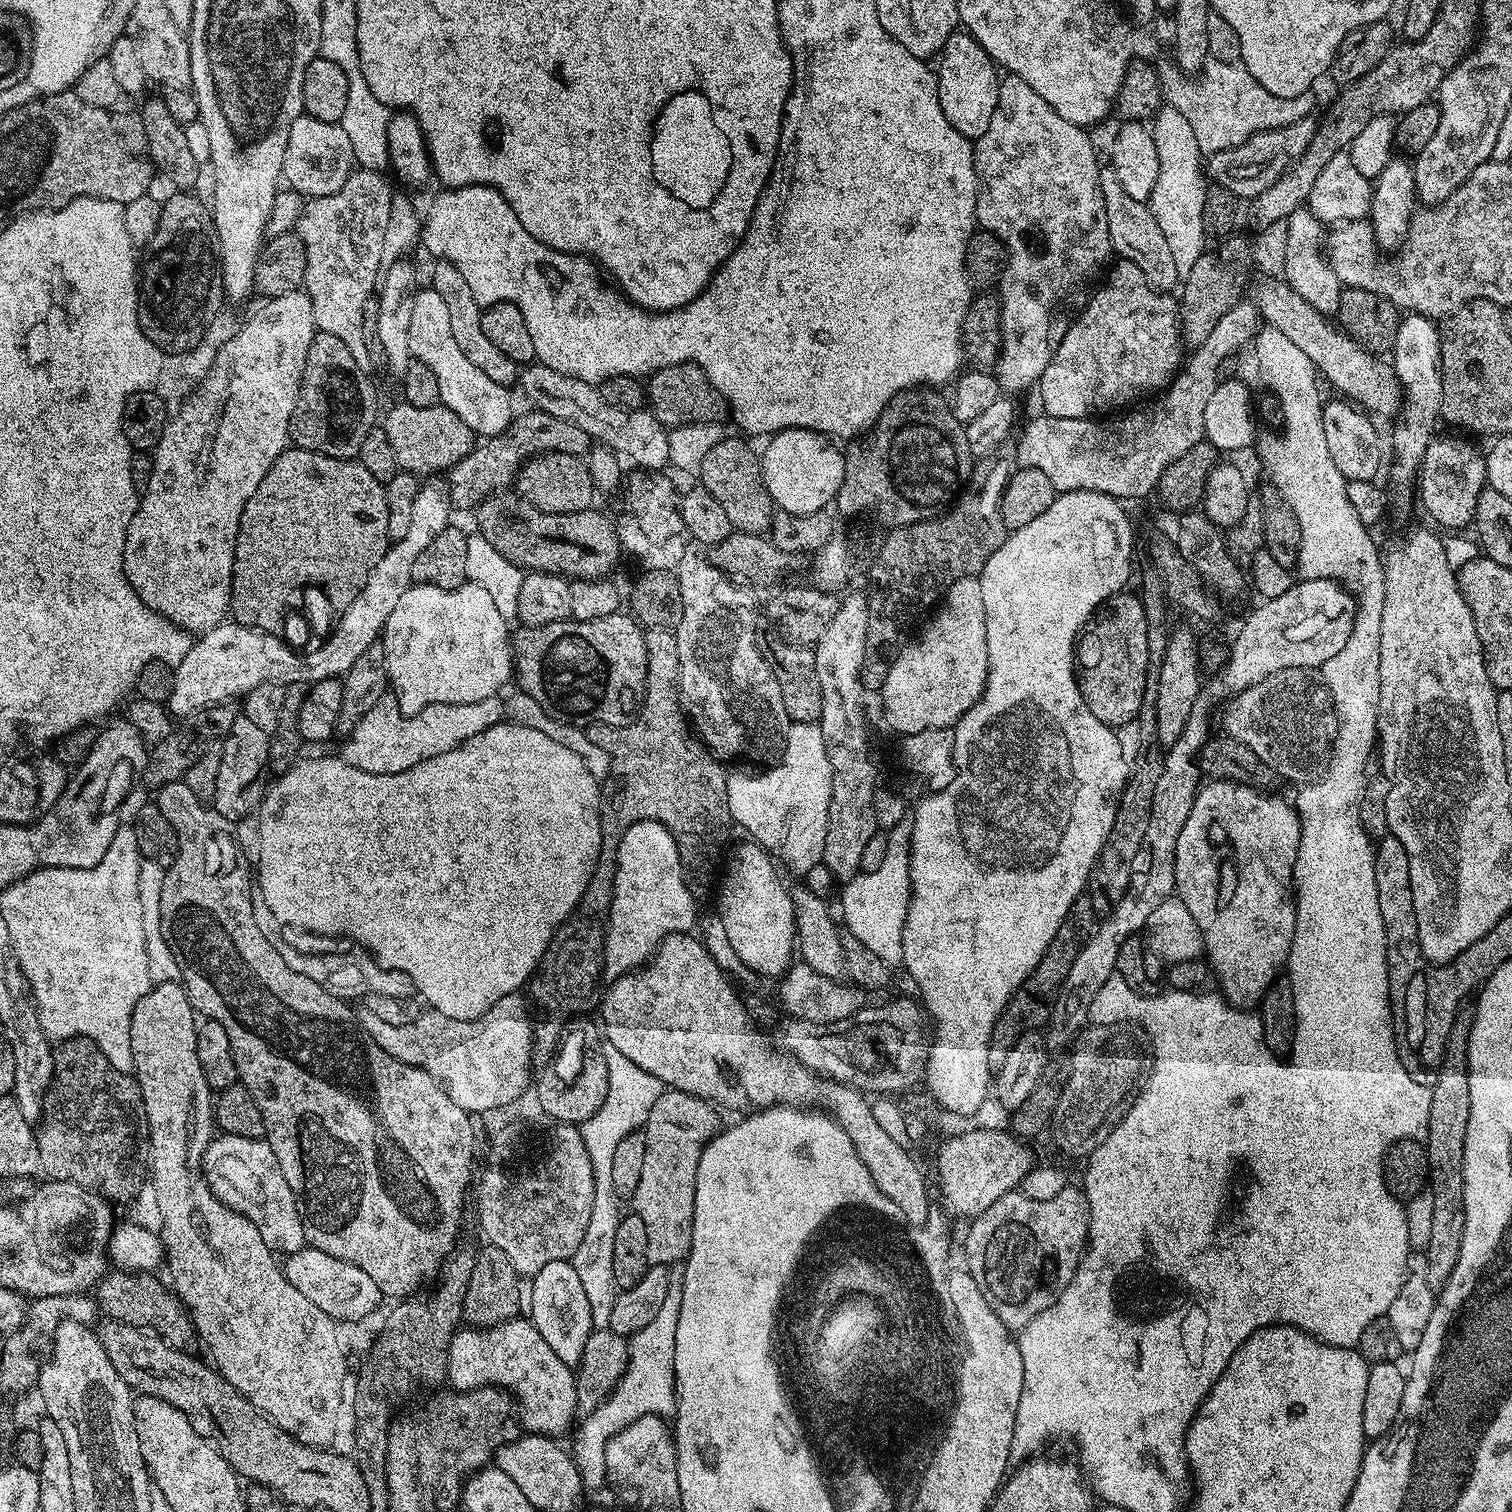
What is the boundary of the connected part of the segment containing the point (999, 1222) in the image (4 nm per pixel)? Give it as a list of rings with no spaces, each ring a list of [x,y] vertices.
[[[1065,1186],[1062,1194],[1046,1198],[1045,1201],[1035,1200],[1025,1196],[1023,1191],[1013,1190],[998,1198],[990,1210],[969,1223],[972,1225],[964,1240],[964,1248],[968,1251],[967,1271],[984,1289],[984,1295],[988,1297],[994,1314],[1002,1318],[1008,1329],[1022,1329],[1031,1320],[1038,1318],[1038,1314],[1049,1308],[1060,1297],[1062,1290],[1066,1290],[1066,1286],[1072,1283],[1086,1251],[1089,1222],[1090,1206],[1083,1187]]]

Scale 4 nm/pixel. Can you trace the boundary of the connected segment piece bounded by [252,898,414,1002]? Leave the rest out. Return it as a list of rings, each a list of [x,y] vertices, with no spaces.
[[[259,898],[253,899],[252,905],[254,906],[254,922],[257,923],[258,930],[262,930],[262,934],[266,934],[270,946],[274,946],[274,950],[278,950],[278,954],[282,954],[282,958],[286,958],[286,966],[290,966],[294,970],[298,970],[298,974],[306,974],[306,978],[318,982],[318,986],[322,986],[322,990],[326,990],[326,994],[337,996],[338,999],[345,1002],[353,1002],[352,1000],[360,1002],[370,994],[390,994],[394,998],[403,1000],[409,999],[413,995],[412,979],[405,972],[387,971],[373,956],[363,950],[303,952],[302,949],[295,948],[284,937],[285,925],[281,924],[278,918],[274,918],[270,906],[266,906],[266,902]]]

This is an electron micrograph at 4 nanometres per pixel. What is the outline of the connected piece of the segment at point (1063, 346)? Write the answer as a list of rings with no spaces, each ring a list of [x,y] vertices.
[[[1117,259],[1115,263],[1111,265],[1113,268],[1108,281],[1089,295],[1088,303],[1068,325],[1058,350],[1054,350],[1050,358],[1050,366],[1046,366],[1040,376],[1038,389],[1045,416],[1087,420],[1097,414],[1111,413],[1108,411],[1119,404],[1128,404],[1147,392],[1156,394],[1167,388],[1182,367],[1182,333],[1177,297],[1154,287],[1146,274],[1134,266],[1134,262]]]

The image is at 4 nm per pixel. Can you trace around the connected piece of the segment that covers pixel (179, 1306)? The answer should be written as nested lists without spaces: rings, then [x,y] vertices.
[[[109,1271],[94,1289],[94,1299],[99,1311],[109,1320],[126,1322],[135,1328],[147,1328],[148,1331],[164,1337],[176,1348],[195,1349],[198,1333],[188,1309],[175,1291],[165,1281],[164,1285],[158,1277],[159,1275],[147,1272]]]

